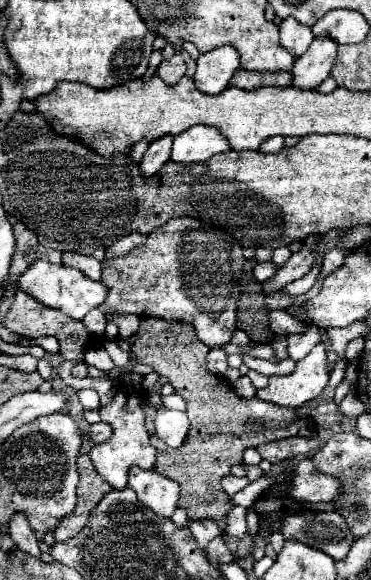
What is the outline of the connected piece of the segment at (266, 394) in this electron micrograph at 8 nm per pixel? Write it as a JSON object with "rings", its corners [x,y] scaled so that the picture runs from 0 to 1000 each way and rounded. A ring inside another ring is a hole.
{"rings":[[[865,590],[801,624],[801,638],[784,648],[730,648],[725,666],[698,672],[693,686],[747,700],[806,703],[854,686],[881,655],[887,641],[876,631],[876,590]]]}

